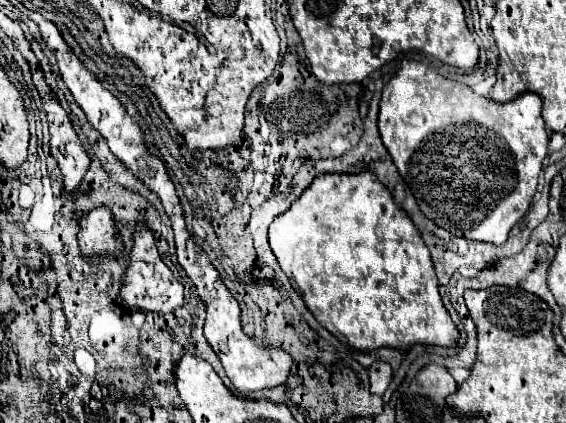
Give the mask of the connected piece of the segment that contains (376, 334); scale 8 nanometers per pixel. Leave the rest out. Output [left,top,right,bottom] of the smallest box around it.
[269,171,459,351]

